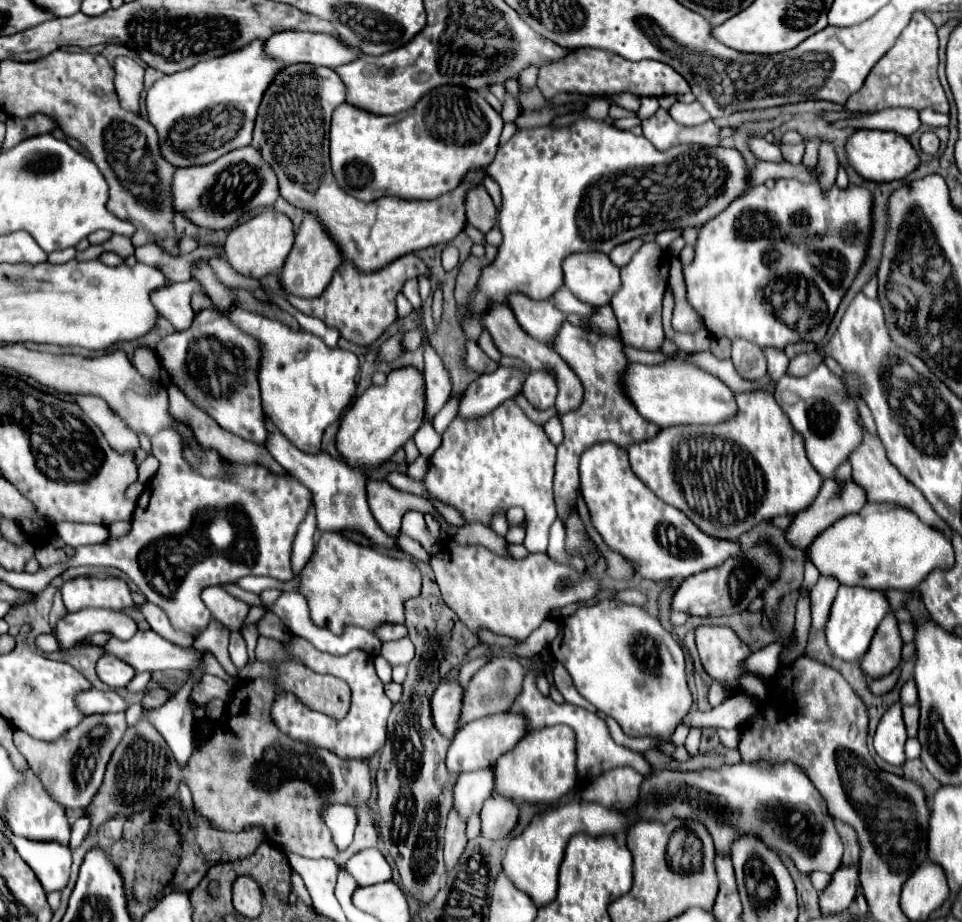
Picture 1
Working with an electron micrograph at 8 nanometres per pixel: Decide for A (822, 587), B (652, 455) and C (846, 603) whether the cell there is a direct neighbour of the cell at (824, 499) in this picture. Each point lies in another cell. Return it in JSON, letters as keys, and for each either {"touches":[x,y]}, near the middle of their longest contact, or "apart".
{"A":"apart","B":{"touches":[812,502]},"C":"apart"}

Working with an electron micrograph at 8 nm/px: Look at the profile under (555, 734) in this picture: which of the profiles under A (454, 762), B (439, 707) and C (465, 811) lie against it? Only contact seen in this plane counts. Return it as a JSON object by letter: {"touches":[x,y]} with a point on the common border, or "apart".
{"A":{"touches":[509,749]},"B":"apart","C":{"touches":[493,780]}}

